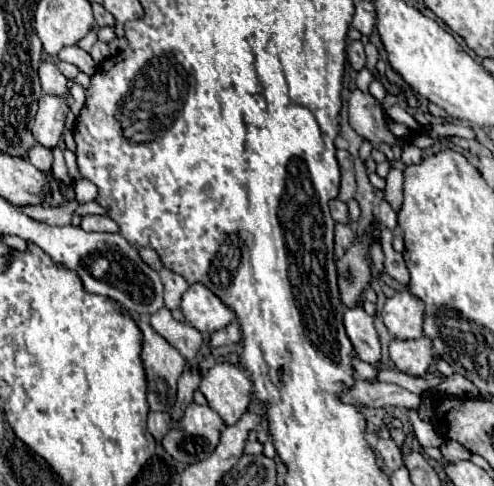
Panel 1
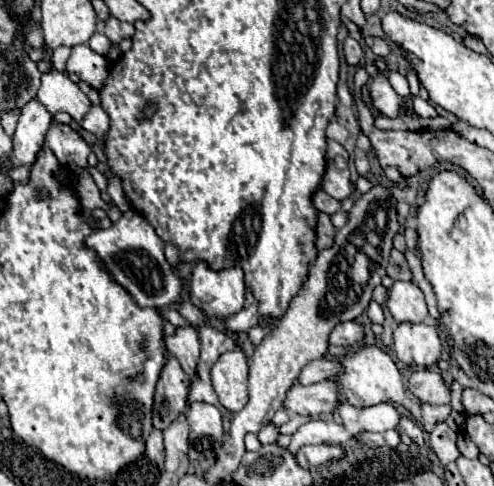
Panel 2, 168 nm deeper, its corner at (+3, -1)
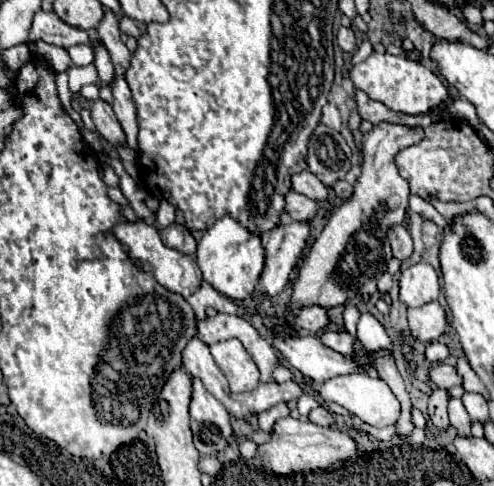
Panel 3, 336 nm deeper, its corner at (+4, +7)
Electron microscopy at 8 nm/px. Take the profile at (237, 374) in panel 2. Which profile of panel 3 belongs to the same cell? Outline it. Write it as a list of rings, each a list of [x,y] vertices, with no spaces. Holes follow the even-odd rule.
[[[231,338],[213,344],[211,354],[219,370],[225,374],[231,392],[239,394],[257,388],[259,370],[239,340]]]

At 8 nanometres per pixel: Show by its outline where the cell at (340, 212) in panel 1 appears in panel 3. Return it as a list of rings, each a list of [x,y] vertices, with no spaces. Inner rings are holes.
[[[307,170],[295,174],[293,180],[291,180],[291,184],[293,184],[293,190],[295,190],[295,192],[299,192],[299,194],[311,198],[311,200],[317,200],[317,202],[327,200],[327,196],[329,196],[327,186],[325,186],[317,176],[313,176],[313,174],[307,172]]]

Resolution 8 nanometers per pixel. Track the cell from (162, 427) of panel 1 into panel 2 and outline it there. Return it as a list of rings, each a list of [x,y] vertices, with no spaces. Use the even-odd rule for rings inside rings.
[[[152,430],[148,440],[146,440],[146,448],[144,454],[162,470],[164,464],[164,444],[162,444],[162,432],[160,430]]]

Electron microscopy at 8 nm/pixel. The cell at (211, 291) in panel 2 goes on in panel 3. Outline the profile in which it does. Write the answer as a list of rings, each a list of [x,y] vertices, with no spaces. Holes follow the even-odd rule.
[[[223,216],[221,220],[217,220],[213,228],[209,228],[199,240],[195,254],[203,280],[225,298],[241,302],[255,292],[255,284],[259,280],[265,254],[261,248],[261,238],[245,232],[245,228],[241,228],[233,218]]]

